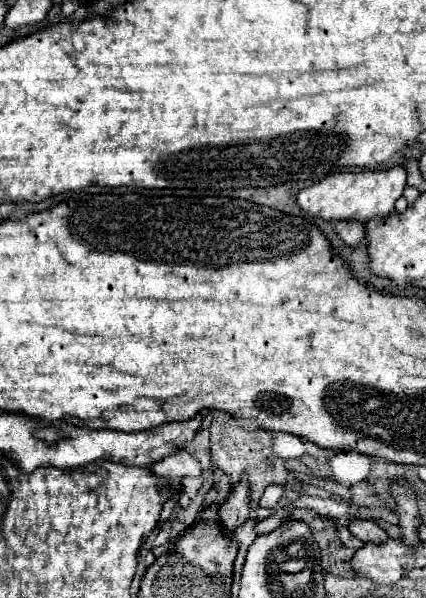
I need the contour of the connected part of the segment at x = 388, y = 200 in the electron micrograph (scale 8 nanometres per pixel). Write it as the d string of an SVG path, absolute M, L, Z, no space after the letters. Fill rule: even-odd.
M391 166L387 170L367 170L367 172L337 172L331 174L327 178L323 178L321 182L305 188L299 192L297 202L299 206L309 212L315 214L323 220L361 220L361 222L369 222L375 216L389 216L391 212L395 212L393 204L403 196L403 188L405 188L405 168L403 166Z

